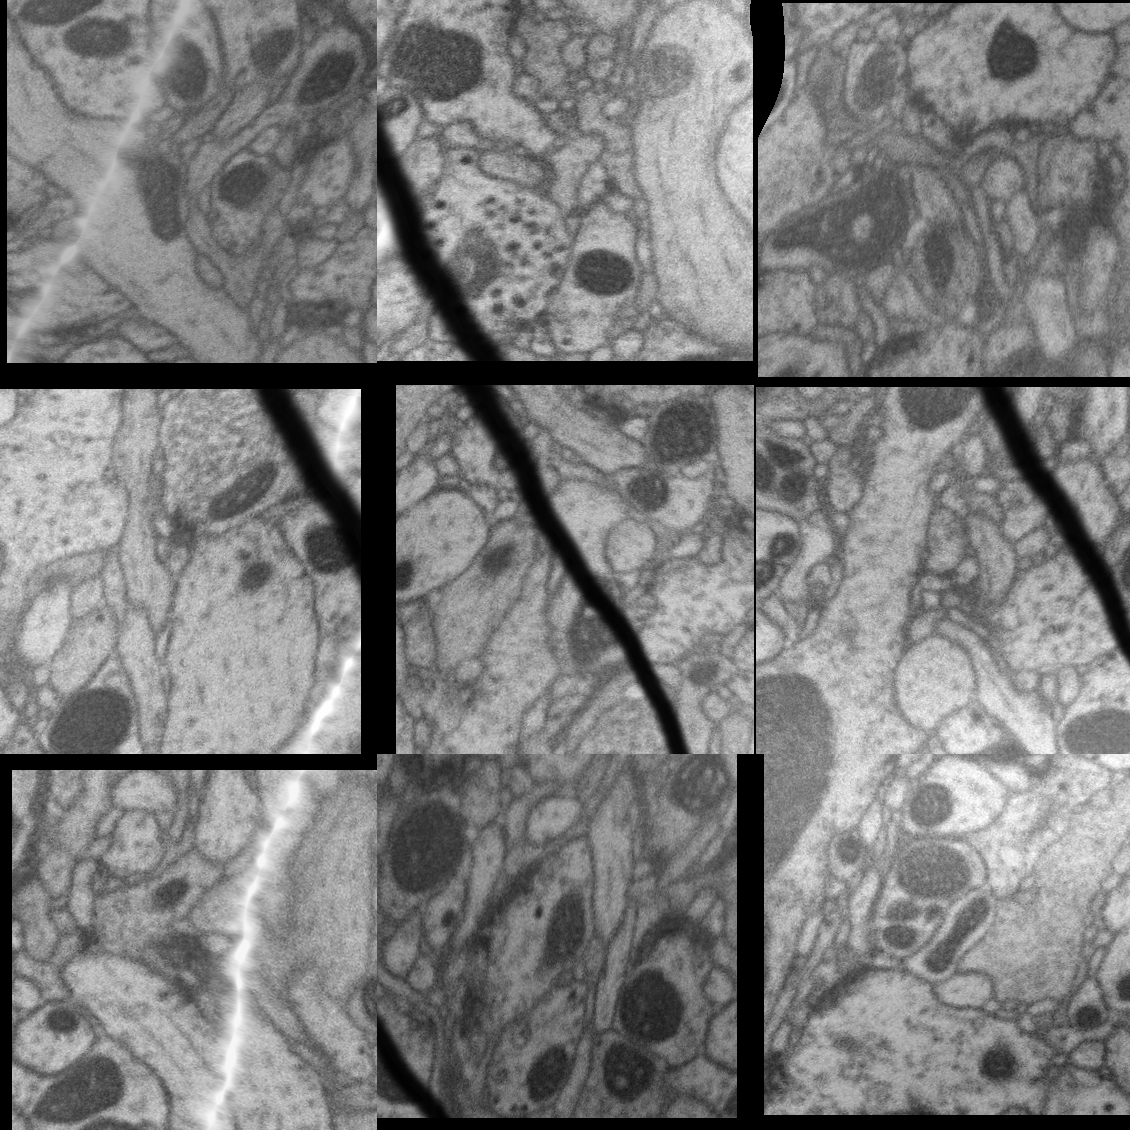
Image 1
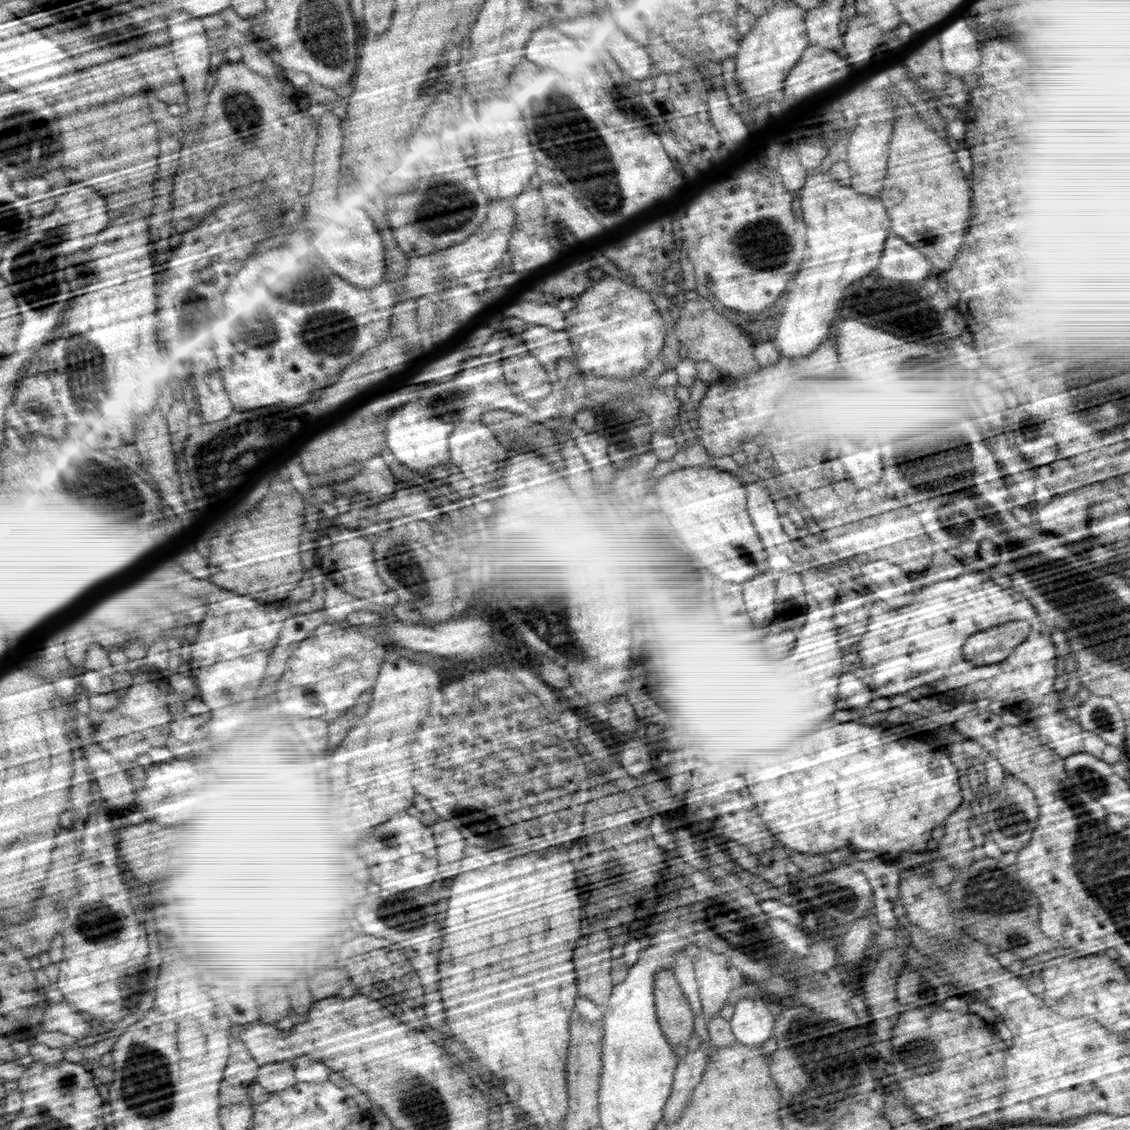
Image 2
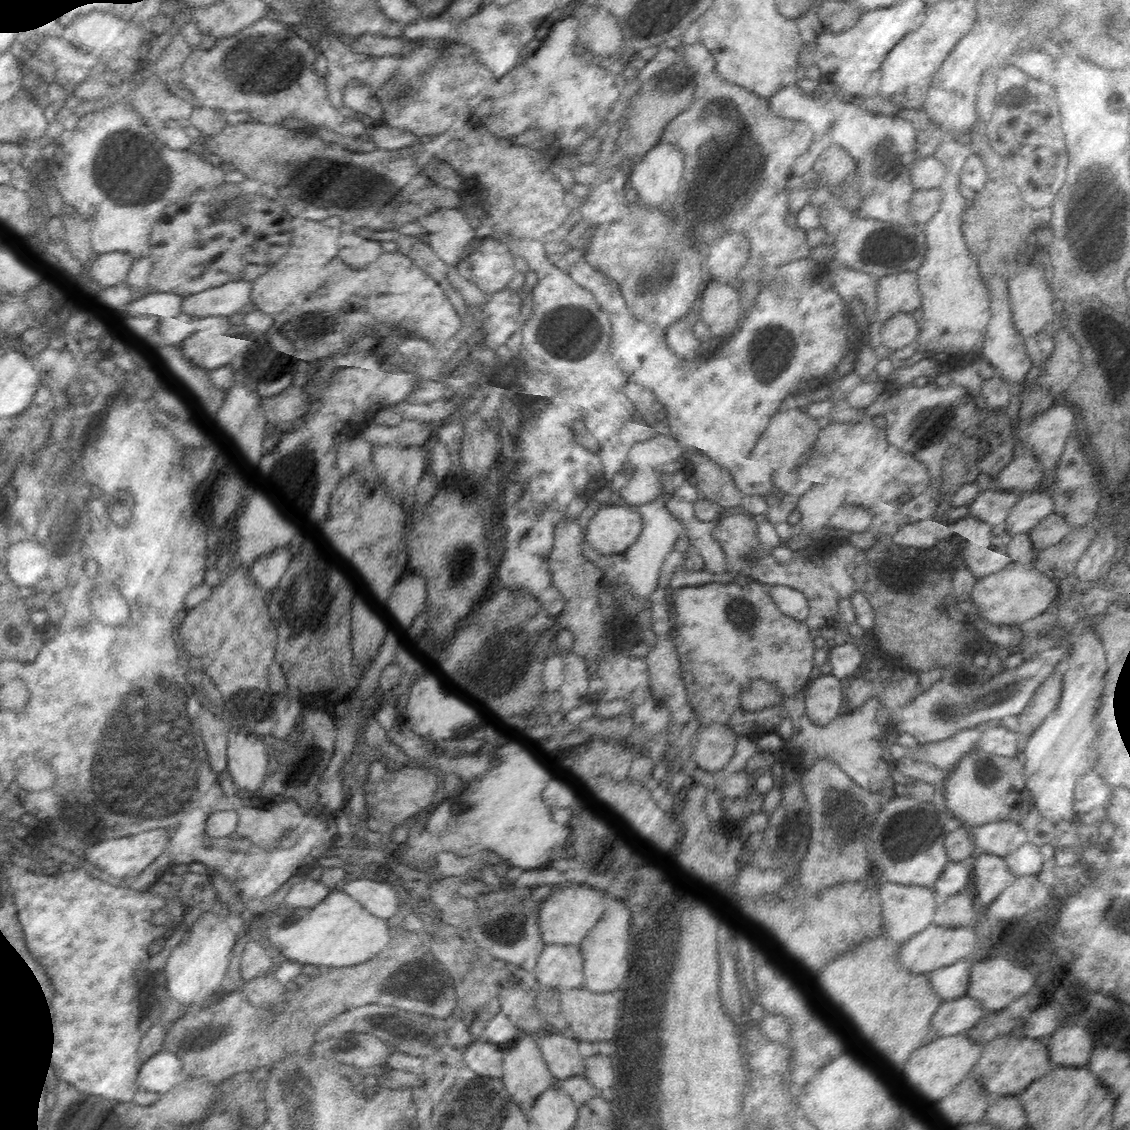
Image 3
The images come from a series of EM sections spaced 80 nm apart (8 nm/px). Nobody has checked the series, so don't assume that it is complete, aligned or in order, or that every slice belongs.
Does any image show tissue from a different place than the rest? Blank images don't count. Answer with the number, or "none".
3

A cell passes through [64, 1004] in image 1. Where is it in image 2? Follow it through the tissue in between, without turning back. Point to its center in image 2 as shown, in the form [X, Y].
[348, 242]

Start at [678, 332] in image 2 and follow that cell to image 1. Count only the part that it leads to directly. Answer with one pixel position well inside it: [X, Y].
[1032, 953]

